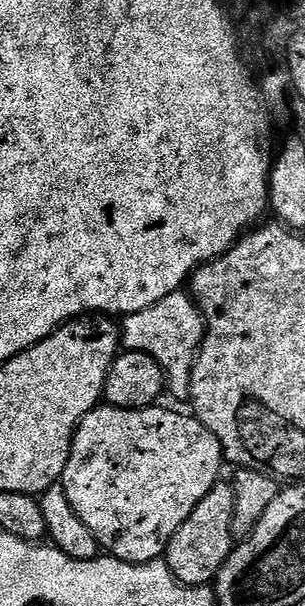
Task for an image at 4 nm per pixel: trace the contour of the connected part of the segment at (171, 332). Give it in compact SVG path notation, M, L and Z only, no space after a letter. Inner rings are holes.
M179 290L163 297L163 301L151 305L151 309L143 309L134 315L124 316L120 332L121 347L125 351L147 353L160 365L162 373L165 374L168 394L171 393L183 401L189 399L191 373L197 364L201 342L205 340L205 318L201 316L192 294Z

